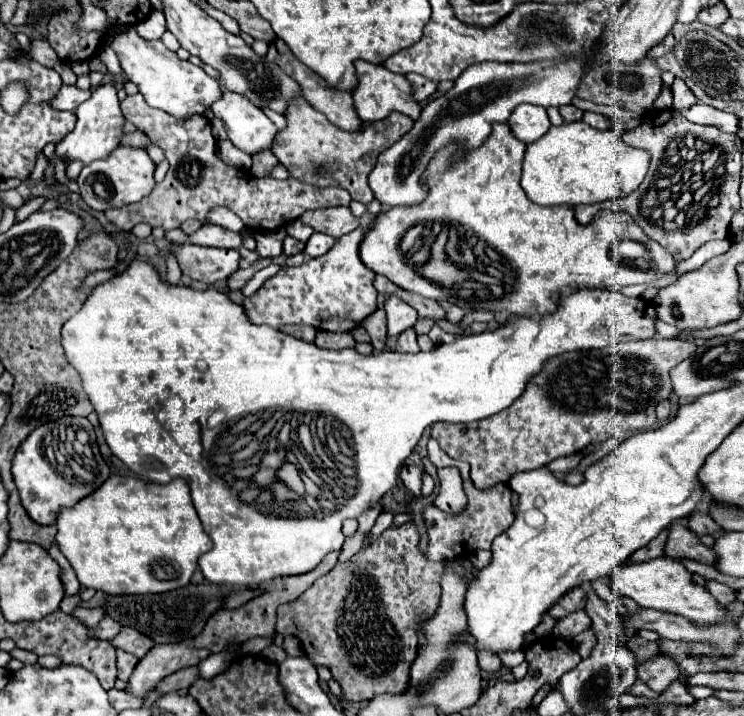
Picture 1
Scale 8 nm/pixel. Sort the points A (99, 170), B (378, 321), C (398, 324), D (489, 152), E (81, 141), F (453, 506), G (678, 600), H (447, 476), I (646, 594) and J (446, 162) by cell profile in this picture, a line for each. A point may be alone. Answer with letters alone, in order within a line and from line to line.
A
B
C
D J
E
F H
G I

